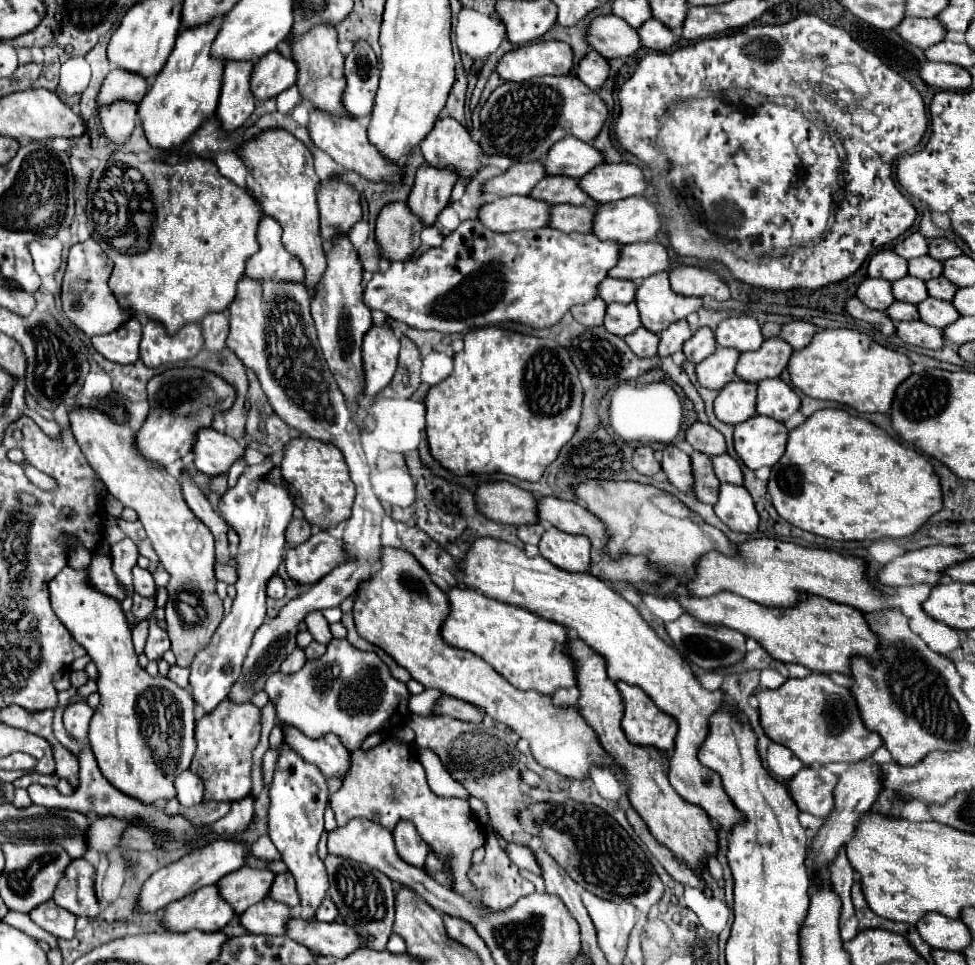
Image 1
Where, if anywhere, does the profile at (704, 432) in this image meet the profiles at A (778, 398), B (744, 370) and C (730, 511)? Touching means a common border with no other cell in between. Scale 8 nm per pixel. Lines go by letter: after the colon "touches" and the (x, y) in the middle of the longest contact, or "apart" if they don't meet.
A: apart
B: apart
C: apart

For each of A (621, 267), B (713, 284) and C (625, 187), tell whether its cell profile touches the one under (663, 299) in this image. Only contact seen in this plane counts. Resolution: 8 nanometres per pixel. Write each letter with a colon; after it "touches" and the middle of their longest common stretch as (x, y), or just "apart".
A: touches (651, 275)
B: touches (678, 293)
C: apart

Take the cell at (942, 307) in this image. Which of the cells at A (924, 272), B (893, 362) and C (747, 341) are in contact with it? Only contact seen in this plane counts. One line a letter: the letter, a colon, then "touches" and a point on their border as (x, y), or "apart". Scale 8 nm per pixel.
A: apart
B: apart
C: apart

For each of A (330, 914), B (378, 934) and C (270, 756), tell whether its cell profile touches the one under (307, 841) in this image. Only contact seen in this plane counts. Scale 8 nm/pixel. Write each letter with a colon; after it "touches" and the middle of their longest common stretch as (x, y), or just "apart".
A: touches (318, 907)
B: touches (326, 875)
C: touches (274, 770)

